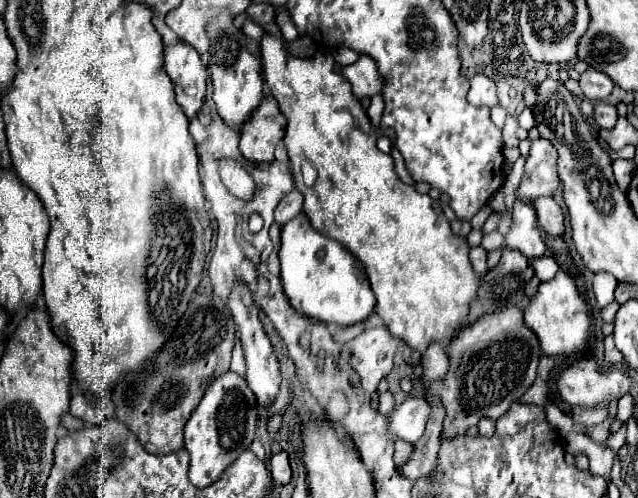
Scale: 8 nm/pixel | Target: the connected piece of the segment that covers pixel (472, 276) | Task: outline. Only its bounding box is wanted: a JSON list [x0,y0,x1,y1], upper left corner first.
[261,32,479,352]

